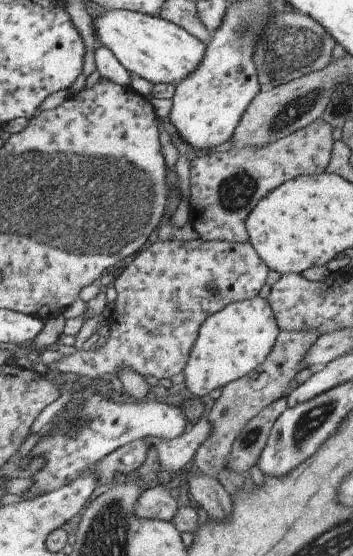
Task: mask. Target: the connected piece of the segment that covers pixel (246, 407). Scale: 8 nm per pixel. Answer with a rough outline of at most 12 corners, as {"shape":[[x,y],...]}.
{"shape":[[282,331],[249,375],[229,383],[192,463],[218,479],[239,433],[285,395],[320,335]]}

